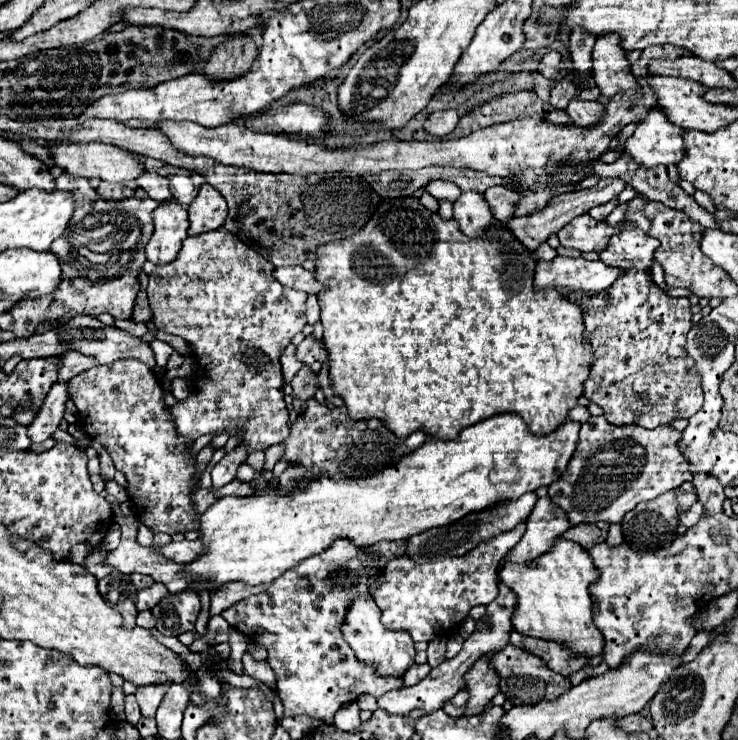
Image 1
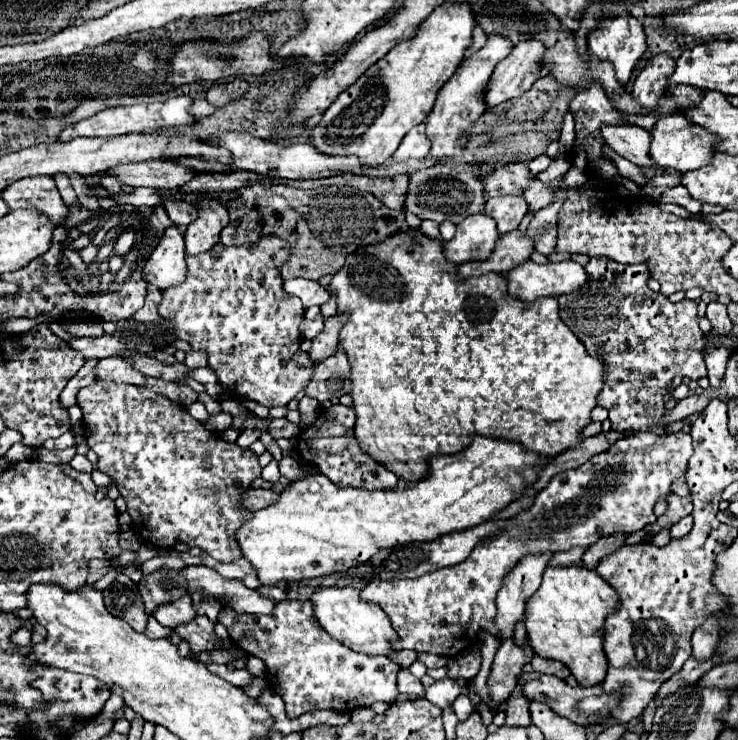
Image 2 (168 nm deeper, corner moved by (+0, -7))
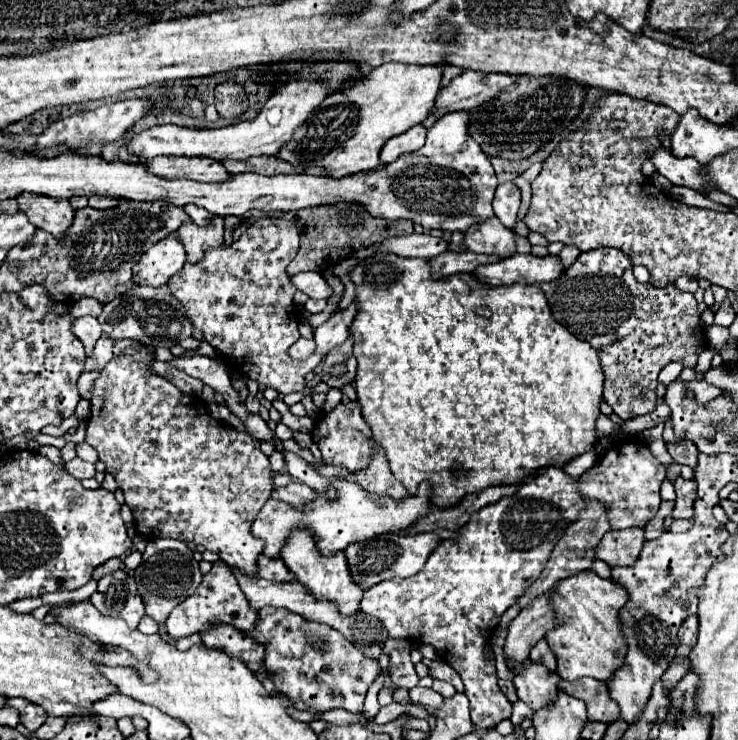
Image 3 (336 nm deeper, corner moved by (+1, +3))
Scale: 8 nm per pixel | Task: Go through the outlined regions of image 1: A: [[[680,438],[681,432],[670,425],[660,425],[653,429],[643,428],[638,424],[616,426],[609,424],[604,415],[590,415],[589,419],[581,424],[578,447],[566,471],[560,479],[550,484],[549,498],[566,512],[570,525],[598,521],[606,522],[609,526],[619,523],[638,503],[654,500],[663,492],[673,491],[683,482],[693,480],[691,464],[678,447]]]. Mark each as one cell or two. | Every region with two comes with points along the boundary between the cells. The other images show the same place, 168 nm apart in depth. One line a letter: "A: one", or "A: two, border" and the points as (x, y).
A: one

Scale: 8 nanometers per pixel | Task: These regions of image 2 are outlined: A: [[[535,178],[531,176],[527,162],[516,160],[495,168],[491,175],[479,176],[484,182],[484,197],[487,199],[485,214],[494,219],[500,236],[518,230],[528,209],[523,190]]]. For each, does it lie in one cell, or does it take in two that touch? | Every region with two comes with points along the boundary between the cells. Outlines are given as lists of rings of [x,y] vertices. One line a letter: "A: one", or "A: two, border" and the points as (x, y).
A: two, border (522, 196), (508, 194), (487, 199)

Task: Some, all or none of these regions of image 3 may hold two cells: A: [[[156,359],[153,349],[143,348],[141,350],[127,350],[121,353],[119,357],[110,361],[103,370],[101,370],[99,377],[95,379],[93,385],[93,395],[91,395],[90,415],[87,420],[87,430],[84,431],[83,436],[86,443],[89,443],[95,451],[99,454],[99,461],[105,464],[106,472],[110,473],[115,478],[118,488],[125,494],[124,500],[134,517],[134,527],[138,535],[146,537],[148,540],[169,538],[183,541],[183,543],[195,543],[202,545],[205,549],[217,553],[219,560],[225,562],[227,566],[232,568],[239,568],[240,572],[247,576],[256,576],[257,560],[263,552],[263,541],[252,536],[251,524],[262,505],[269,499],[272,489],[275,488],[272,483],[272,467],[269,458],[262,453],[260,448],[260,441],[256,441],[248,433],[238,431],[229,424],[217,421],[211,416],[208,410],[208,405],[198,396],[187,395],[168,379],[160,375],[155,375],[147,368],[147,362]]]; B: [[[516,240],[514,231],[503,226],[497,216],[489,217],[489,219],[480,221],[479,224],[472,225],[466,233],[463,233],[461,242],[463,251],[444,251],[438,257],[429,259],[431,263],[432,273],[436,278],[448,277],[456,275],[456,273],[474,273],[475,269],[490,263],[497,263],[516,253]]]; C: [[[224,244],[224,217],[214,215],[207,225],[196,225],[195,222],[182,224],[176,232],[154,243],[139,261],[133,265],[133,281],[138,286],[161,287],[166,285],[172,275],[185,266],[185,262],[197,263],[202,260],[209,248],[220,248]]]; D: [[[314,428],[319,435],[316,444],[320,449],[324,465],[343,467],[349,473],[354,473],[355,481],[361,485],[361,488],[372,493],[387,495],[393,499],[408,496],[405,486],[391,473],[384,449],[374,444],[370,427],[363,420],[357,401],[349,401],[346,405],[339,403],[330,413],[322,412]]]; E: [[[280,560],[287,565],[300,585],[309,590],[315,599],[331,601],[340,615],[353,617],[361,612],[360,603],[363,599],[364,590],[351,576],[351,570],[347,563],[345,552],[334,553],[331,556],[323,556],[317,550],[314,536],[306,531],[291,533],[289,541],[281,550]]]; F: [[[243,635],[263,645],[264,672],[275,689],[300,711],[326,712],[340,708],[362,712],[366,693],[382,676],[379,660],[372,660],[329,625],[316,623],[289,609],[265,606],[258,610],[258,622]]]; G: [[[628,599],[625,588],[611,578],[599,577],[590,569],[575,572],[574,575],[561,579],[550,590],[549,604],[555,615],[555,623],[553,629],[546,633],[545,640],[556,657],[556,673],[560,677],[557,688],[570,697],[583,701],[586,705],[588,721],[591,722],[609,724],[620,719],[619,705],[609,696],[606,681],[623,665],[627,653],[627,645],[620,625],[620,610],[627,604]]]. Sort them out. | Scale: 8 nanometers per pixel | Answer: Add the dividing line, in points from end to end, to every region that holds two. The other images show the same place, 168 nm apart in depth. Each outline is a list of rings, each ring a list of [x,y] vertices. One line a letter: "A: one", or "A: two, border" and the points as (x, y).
A: one
B: two, border (464, 250), (471, 250), (475, 253), (497, 254), (504, 257)
C: two, border (176, 231), (185, 251), (186, 261)
D: two, border (374, 444), (370, 452), (370, 462), (365, 468), (354, 473)
E: one
F: one
G: two, border (560, 678), (576, 680), (580, 677), (590, 676), (605, 682)

